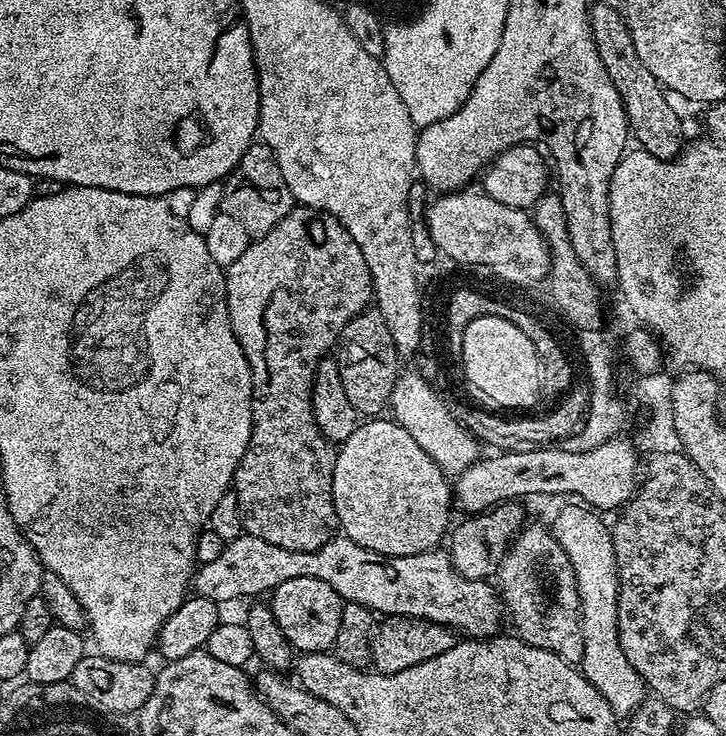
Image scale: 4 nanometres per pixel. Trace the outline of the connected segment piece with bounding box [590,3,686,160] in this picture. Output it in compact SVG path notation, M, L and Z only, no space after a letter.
M593 3L590 8L592 17L592 37L598 46L598 58L606 66L606 74L610 74L610 82L614 82L614 90L624 103L626 118L630 129L630 136L636 140L641 149L649 152L659 160L673 160L679 156L685 147L684 128L680 125L680 116L672 109L672 104L667 100L665 89L642 66L642 58L638 58L638 50L634 50L634 38L630 38L628 21L616 8L608 4Z

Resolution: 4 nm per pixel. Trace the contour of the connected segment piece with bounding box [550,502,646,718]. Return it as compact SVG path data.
M568 502L556 517L550 521L556 540L570 558L574 578L580 595L580 614L582 639L584 639L584 658L582 671L585 678L594 685L610 702L617 717L624 718L632 714L646 699L644 679L630 666L626 654L620 648L620 630L618 628L618 598L620 597L620 575L612 565L611 544L605 535L604 520L591 507L580 502Z

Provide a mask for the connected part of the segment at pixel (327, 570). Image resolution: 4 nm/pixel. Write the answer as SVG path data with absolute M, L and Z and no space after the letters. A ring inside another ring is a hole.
M245 532L241 533L235 539L227 541L221 554L213 561L197 567L193 573L192 588L197 596L226 604L236 598L271 593L282 582L288 582L293 578L321 579L333 587L342 600L358 602L373 613L382 613L382 616L387 617L410 616L427 623L446 625L458 632L463 630L462 634L471 639L488 639L489 636L497 635L501 631L502 618L504 619L506 614L503 600L495 585L488 580L468 579L458 574L447 551L443 549L435 548L416 555L386 556L358 546L353 539L343 534L333 536L316 550L296 551L271 545L270 542Z

